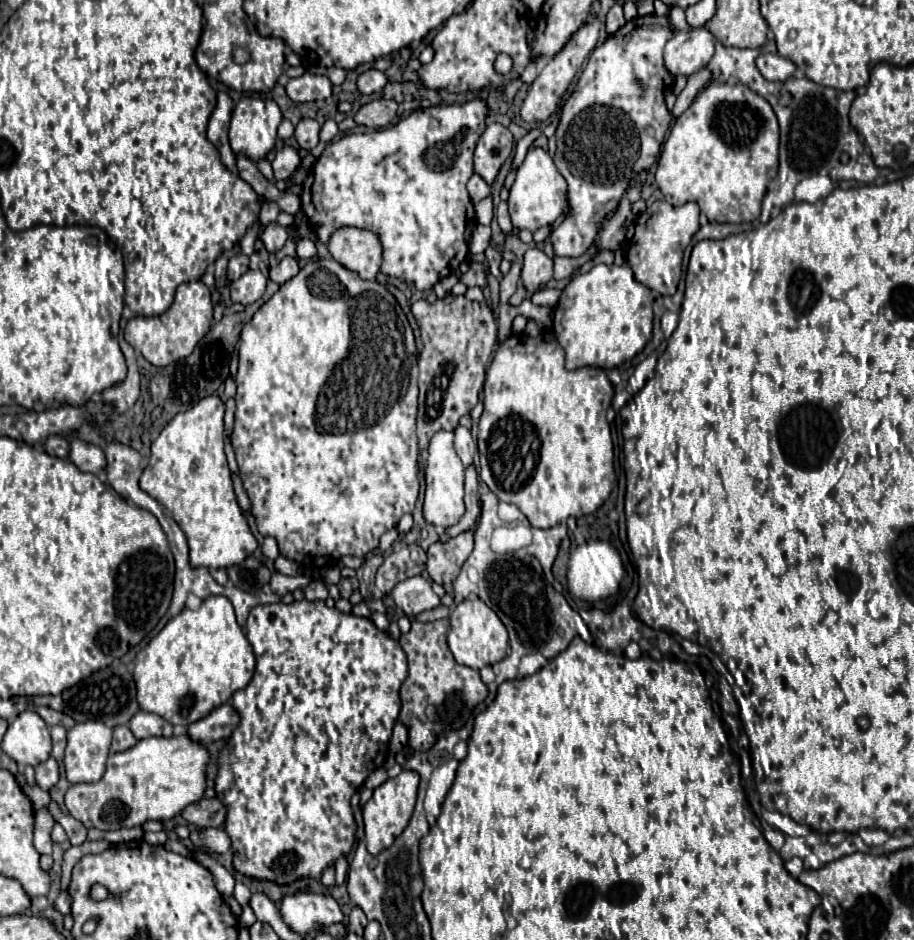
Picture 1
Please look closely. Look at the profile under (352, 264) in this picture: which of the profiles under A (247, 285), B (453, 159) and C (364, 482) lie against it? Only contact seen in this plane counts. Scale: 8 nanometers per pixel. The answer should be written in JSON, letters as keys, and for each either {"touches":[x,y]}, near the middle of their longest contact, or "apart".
{"A":"apart","B":{"touches":[364,230]},"C":{"touches":[351,270]}}

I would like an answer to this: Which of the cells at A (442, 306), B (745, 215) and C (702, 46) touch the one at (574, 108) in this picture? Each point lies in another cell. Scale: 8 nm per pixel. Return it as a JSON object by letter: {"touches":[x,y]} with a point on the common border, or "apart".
{"A":"apart","B":{"touches":[663,142]},"C":{"touches":[663,52]}}

